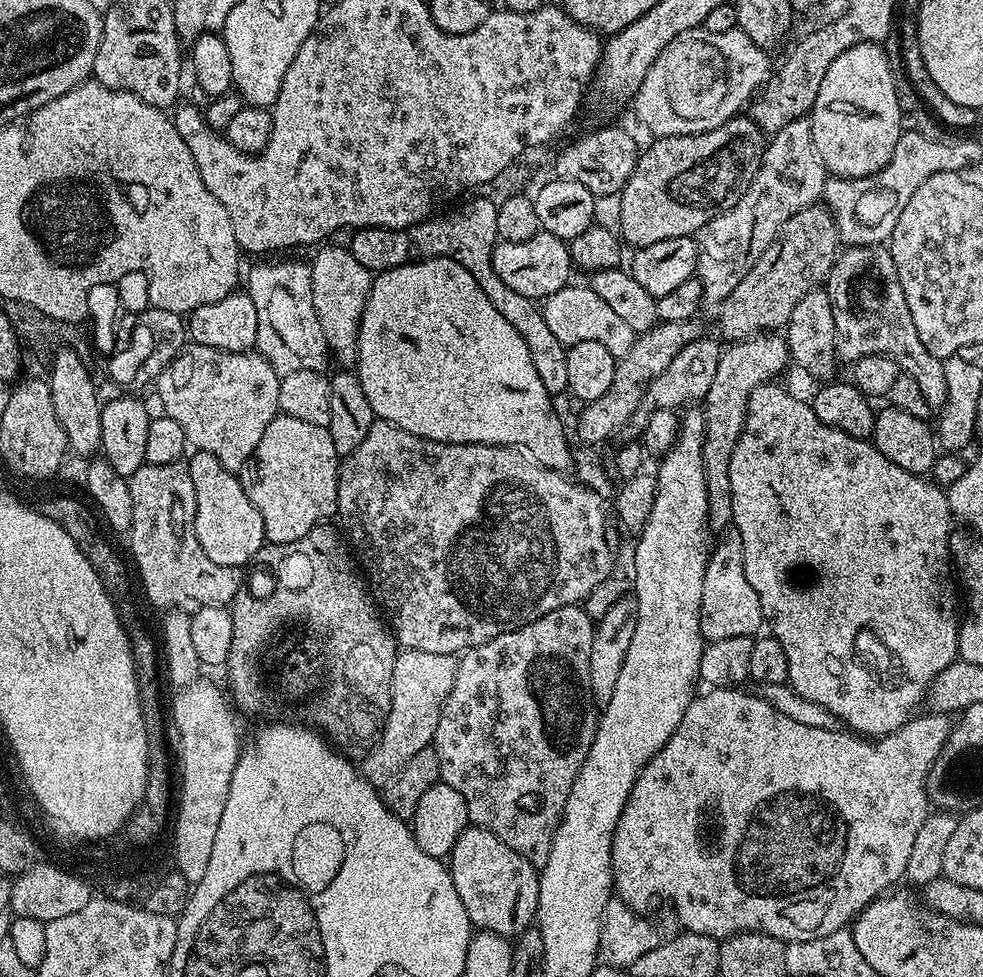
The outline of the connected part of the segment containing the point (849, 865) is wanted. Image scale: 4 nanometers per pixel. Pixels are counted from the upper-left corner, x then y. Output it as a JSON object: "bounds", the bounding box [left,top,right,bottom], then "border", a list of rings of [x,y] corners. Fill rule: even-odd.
{"bounds":[612,688,953,942],"border":[[[714,688],[714,689],[711,689],[711,690],[704,690],[704,693],[702,693],[702,694],[701,694],[701,696],[700,696],[700,693],[699,693],[699,695],[697,695],[697,696],[696,696],[696,697],[695,697],[695,698],[693,698],[693,700],[692,700],[692,701],[691,701],[691,702],[690,702],[690,706],[689,706],[689,707],[688,707],[688,709],[687,709],[687,710],[686,710],[686,714],[682,714],[682,722],[681,722],[681,723],[680,723],[680,725],[679,725],[679,726],[678,726],[678,730],[677,730],[677,731],[676,731],[676,733],[674,733],[674,735],[673,735],[673,736],[672,736],[672,737],[670,737],[670,739],[669,739],[669,740],[668,740],[668,741],[667,741],[667,742],[666,742],[666,746],[665,746],[665,747],[664,747],[664,748],[663,748],[663,749],[662,749],[662,750],[658,750],[658,754],[654,754],[654,758],[653,758],[653,759],[652,759],[652,761],[650,761],[650,762],[649,762],[649,764],[648,764],[648,765],[646,765],[646,766],[645,766],[645,768],[643,768],[643,769],[642,769],[642,770],[641,770],[641,772],[640,772],[640,776],[639,776],[639,778],[638,778],[638,779],[637,779],[637,780],[636,780],[636,781],[635,781],[635,782],[634,782],[634,786],[633,786],[633,787],[632,787],[632,789],[631,789],[631,790],[630,790],[630,798],[629,798],[629,799],[628,799],[628,801],[627,801],[627,802],[626,802],[626,806],[625,806],[625,807],[624,807],[624,809],[623,809],[623,810],[622,810],[622,814],[621,814],[621,815],[620,815],[620,817],[619,817],[619,818],[618,818],[618,826],[617,826],[617,827],[616,827],[616,833],[615,833],[615,834],[614,834],[614,835],[613,835],[613,836],[612,836],[612,870],[613,870],[613,873],[614,873],[614,892],[615,892],[615,895],[616,895],[616,896],[617,896],[617,897],[618,897],[618,898],[619,898],[619,900],[621,900],[621,901],[622,901],[622,902],[626,902],[626,906],[630,906],[630,907],[631,907],[631,908],[632,908],[632,909],[634,909],[634,911],[636,911],[636,912],[639,912],[639,913],[641,913],[641,914],[648,914],[648,913],[651,913],[651,911],[650,911],[650,910],[651,910],[651,908],[656,908],[656,907],[658,907],[658,906],[659,906],[659,904],[660,904],[660,903],[662,903],[662,902],[663,902],[663,900],[669,900],[669,902],[670,902],[670,903],[672,903],[672,904],[673,904],[673,906],[674,906],[674,907],[676,907],[676,916],[677,916],[677,918],[678,918],[678,919],[680,919],[680,920],[681,920],[681,922],[682,922],[682,923],[684,923],[684,925],[682,925],[682,928],[683,928],[683,931],[685,931],[685,932],[697,932],[697,933],[698,933],[698,934],[706,934],[706,935],[707,935],[707,936],[715,936],[715,937],[717,937],[717,938],[723,938],[723,937],[725,937],[725,936],[733,936],[733,935],[734,935],[734,934],[738,934],[738,933],[739,933],[739,932],[765,932],[765,933],[766,933],[766,934],[770,934],[770,935],[771,935],[771,936],[773,936],[773,937],[774,937],[774,938],[778,938],[778,939],[779,939],[779,940],[783,940],[783,941],[785,941],[785,942],[791,942],[791,941],[793,941],[793,940],[797,940],[797,941],[798,941],[798,942],[806,942],[806,941],[807,941],[807,940],[813,940],[813,939],[814,939],[814,938],[822,938],[822,937],[823,937],[823,936],[829,936],[829,935],[830,935],[830,934],[834,934],[834,933],[835,933],[835,932],[836,932],[836,931],[838,931],[838,930],[839,930],[839,928],[848,928],[848,927],[849,927],[849,925],[851,925],[851,923],[852,923],[852,921],[853,921],[853,920],[855,920],[855,918],[856,918],[856,916],[857,916],[857,914],[859,914],[859,913],[860,913],[860,911],[861,911],[861,910],[863,910],[863,909],[864,909],[864,907],[866,907],[866,906],[867,906],[867,905],[868,905],[868,903],[870,903],[870,901],[872,901],[872,900],[874,900],[874,899],[876,899],[876,897],[877,897],[877,896],[879,896],[879,895],[881,895],[881,894],[884,894],[884,893],[887,893],[887,892],[888,892],[888,891],[889,891],[889,889],[891,889],[891,888],[892,888],[892,887],[893,887],[893,885],[895,885],[895,884],[892,884],[892,883],[894,883],[894,882],[895,882],[895,880],[896,880],[896,879],[897,879],[897,880],[898,880],[898,881],[899,881],[899,880],[900,880],[900,879],[901,879],[901,877],[903,877],[903,874],[904,874],[904,871],[905,871],[905,870],[906,870],[906,862],[907,862],[907,861],[908,861],[908,859],[909,859],[909,858],[910,858],[910,849],[912,849],[912,847],[913,847],[913,846],[914,846],[914,838],[915,838],[915,836],[917,836],[917,834],[918,834],[918,829],[920,829],[920,827],[921,827],[921,826],[922,826],[922,822],[926,822],[926,818],[927,818],[927,817],[928,817],[928,814],[929,814],[929,811],[930,811],[930,805],[929,805],[929,802],[928,802],[928,791],[927,791],[927,790],[926,790],[926,778],[927,778],[927,777],[928,777],[928,775],[929,775],[929,774],[930,774],[930,770],[931,770],[931,769],[932,769],[932,767],[933,767],[933,766],[934,766],[934,762],[935,762],[935,761],[936,761],[936,759],[937,759],[937,758],[938,758],[938,754],[939,754],[939,753],[940,753],[940,751],[941,751],[941,750],[942,750],[942,746],[943,746],[943,745],[944,745],[944,743],[945,743],[945,742],[946,742],[946,738],[947,738],[947,737],[948,737],[948,735],[949,735],[949,734],[950,734],[950,733],[951,733],[951,732],[952,732],[952,726],[953,726],[953,721],[952,721],[952,720],[951,720],[951,719],[949,719],[949,717],[948,717],[948,716],[947,716],[947,715],[944,715],[944,714],[927,714],[927,715],[928,715],[928,716],[920,716],[920,715],[921,715],[921,714],[916,714],[916,715],[913,715],[913,717],[912,717],[912,719],[911,719],[911,720],[908,720],[908,721],[906,721],[906,722],[905,722],[905,724],[903,724],[903,725],[902,725],[902,727],[900,727],[900,729],[899,729],[899,730],[897,730],[897,732],[892,732],[892,733],[890,733],[890,735],[888,735],[888,736],[882,736],[882,737],[879,737],[879,739],[877,739],[877,740],[876,740],[876,741],[875,741],[875,743],[872,743],[872,742],[871,742],[871,741],[870,741],[870,740],[869,740],[869,739],[866,739],[866,738],[861,738],[861,737],[860,737],[860,736],[859,736],[859,735],[856,735],[856,734],[853,734],[853,733],[852,733],[852,732],[851,732],[851,731],[848,731],[848,730],[837,730],[837,731],[835,731],[835,732],[831,732],[831,731],[830,731],[830,730],[818,730],[818,729],[817,729],[817,728],[815,728],[815,727],[814,727],[814,726],[802,726],[802,722],[794,722],[794,720],[793,720],[793,719],[791,719],[791,718],[790,718],[790,717],[787,717],[787,716],[786,716],[786,714],[782,714],[782,713],[779,713],[779,712],[778,712],[778,710],[776,710],[776,709],[775,709],[775,708],[774,708],[774,706],[773,706],[773,705],[772,705],[772,704],[768,704],[768,703],[767,703],[767,702],[766,702],[766,701],[764,701],[764,700],[763,700],[763,699],[762,699],[762,698],[761,698],[761,697],[760,697],[760,695],[757,695],[757,694],[753,694],[753,693],[752,693],[752,692],[751,692],[751,694],[750,694],[750,693],[748,693],[748,692],[740,692],[740,691],[744,691],[744,690],[737,690],[737,689],[736,689],[736,688]]]}

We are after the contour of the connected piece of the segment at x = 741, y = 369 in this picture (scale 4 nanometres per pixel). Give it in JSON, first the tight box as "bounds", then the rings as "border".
{"bounds":[702,332,789,530],"border":[[[759,332],[757,336],[729,343],[720,353],[714,382],[710,382],[710,390],[702,401],[704,414],[702,470],[706,474],[709,529],[723,530],[732,524],[730,458],[734,458],[734,446],[738,446],[738,438],[748,417],[750,394],[758,386],[775,381],[776,375],[784,367],[789,367],[789,364],[787,339],[776,332]]]}

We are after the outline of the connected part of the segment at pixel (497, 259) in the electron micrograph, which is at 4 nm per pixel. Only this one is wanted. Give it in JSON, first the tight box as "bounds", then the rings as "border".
{"bounds":[492,231,574,302],"border":[[[540,231],[534,238],[526,238],[526,242],[500,242],[492,252],[492,269],[510,290],[518,290],[526,298],[543,302],[550,294],[558,294],[558,290],[569,287],[568,280],[574,273],[572,256],[568,252],[568,244],[554,234]]]}

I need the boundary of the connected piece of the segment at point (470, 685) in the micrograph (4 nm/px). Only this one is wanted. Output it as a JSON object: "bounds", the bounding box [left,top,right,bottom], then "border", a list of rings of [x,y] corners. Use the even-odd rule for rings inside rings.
{"bounds":[434,604,598,870],"border":[[[567,604],[558,610],[550,610],[550,614],[542,614],[542,618],[518,630],[498,634],[498,638],[490,638],[490,642],[482,646],[469,648],[459,657],[460,665],[458,674],[454,678],[454,686],[450,686],[450,694],[438,718],[434,747],[438,754],[441,781],[454,786],[454,790],[458,790],[462,798],[466,798],[468,819],[475,827],[484,828],[490,834],[494,834],[494,838],[506,842],[510,850],[522,854],[522,858],[526,858],[526,862],[533,864],[537,870],[544,868],[546,858],[550,858],[550,846],[554,842],[554,834],[560,825],[560,815],[564,812],[566,798],[570,798],[570,786],[574,786],[574,778],[578,778],[582,770],[582,762],[586,762],[586,754],[590,754],[590,746],[594,742],[598,705],[587,686],[590,682],[590,642],[593,627],[594,622],[584,613],[580,604]]]}

